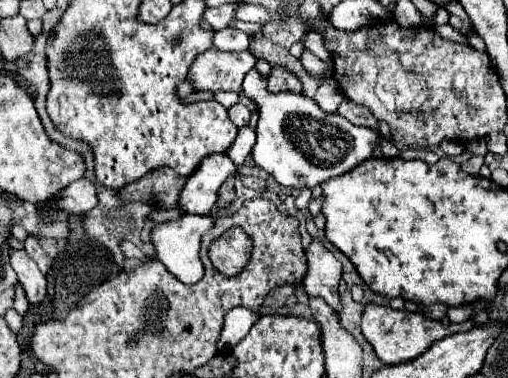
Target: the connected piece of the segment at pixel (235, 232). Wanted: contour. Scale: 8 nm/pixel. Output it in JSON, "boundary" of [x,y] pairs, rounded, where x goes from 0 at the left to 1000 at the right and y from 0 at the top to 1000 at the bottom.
{"boundary":[[[453,603],[413,646],[413,688],[441,730],[469,725],[492,688],[496,646],[476,603]]]}

